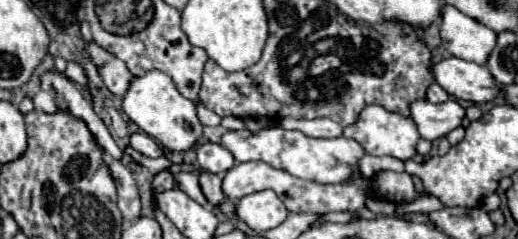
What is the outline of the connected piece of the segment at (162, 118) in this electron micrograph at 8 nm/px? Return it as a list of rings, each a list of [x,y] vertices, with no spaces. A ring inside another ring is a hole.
[[[151,71],[143,77],[135,77],[123,97],[123,109],[141,131],[151,135],[159,145],[169,151],[189,151],[203,137],[203,125],[197,117],[195,103],[185,99],[175,89],[171,77],[161,71]]]

